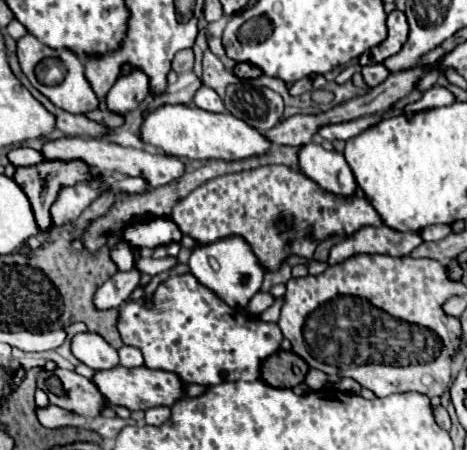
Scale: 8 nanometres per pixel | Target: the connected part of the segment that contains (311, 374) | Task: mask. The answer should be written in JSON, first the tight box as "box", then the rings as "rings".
{"box":[305,369,327,391],"rings":[[[310,369],[306,375],[305,383],[310,391],[318,391],[326,388],[327,375],[317,369]]]}

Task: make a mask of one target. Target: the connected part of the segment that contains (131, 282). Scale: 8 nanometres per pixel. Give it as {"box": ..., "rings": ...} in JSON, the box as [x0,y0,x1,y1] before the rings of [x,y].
{"box":[94,271,140,309],"rings":[[[118,271],[114,273],[98,291],[94,297],[94,305],[98,309],[112,309],[120,307],[130,293],[140,285],[140,271]]]}

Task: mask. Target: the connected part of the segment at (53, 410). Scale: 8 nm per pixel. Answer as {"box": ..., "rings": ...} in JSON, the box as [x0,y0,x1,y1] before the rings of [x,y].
{"box":[36,405,88,429],"rings":[[[48,405],[46,409],[36,409],[38,411],[38,419],[44,427],[48,429],[56,429],[56,427],[84,427],[88,423],[86,417],[76,415],[72,411],[64,411],[56,405]]]}

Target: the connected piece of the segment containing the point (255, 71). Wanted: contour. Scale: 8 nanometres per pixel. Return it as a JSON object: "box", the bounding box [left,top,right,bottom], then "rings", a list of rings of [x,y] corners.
{"box":[234,63,262,79],"rings":[[[236,63],[234,75],[240,79],[256,79],[262,75],[262,71],[258,67],[252,67],[250,63]]]}

